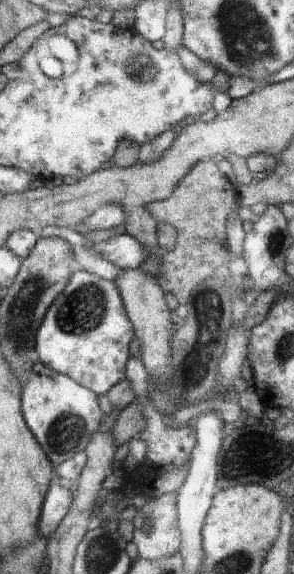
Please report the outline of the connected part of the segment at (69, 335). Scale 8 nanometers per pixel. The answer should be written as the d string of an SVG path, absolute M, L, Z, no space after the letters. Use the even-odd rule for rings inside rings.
M87 271L72 273L65 290L47 309L35 336L36 360L64 374L97 396L126 378L129 342L134 328L113 281Z

